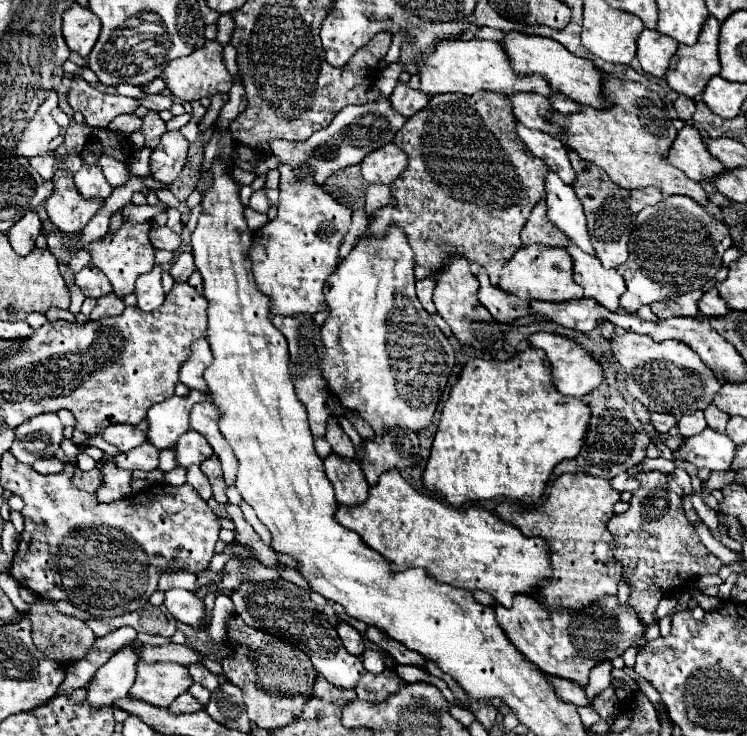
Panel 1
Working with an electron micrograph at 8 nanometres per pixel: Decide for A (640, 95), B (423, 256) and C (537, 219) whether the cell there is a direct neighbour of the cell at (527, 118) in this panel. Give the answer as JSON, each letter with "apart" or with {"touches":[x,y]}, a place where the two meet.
{"A":{"touches":[554,124]},"B":{"touches":[511,108]},"C":"apart"}

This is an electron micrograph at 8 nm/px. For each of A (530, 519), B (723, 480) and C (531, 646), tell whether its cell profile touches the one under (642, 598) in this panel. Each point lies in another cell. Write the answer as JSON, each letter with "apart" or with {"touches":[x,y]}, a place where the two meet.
{"A":{"touches":[612,546]},"B":"apart","C":{"touches":[636,615]}}

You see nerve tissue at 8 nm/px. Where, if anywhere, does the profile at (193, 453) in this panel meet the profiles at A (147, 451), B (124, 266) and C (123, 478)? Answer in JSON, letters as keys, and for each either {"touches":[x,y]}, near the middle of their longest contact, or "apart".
{"A":"apart","B":"apart","C":"apart"}

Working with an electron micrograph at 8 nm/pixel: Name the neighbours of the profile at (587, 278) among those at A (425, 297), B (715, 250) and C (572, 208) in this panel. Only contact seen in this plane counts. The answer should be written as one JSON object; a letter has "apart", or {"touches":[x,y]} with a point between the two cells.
{"A":"apart","B":{"touches":[625,286]},"C":{"touches":[580,247]}}

